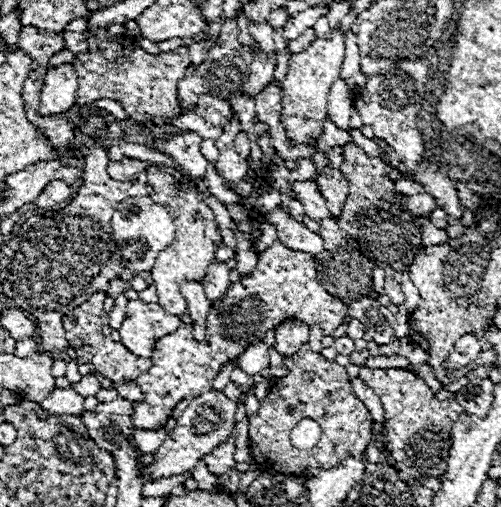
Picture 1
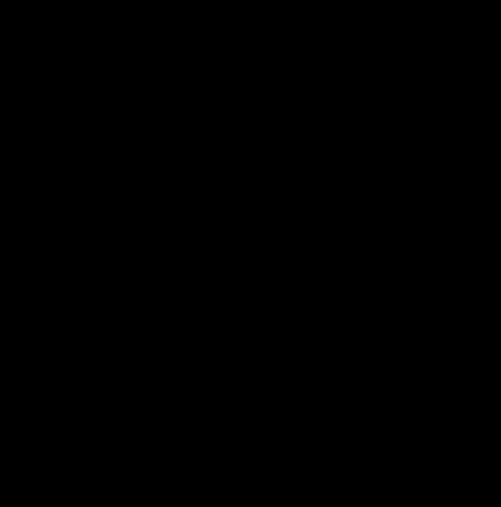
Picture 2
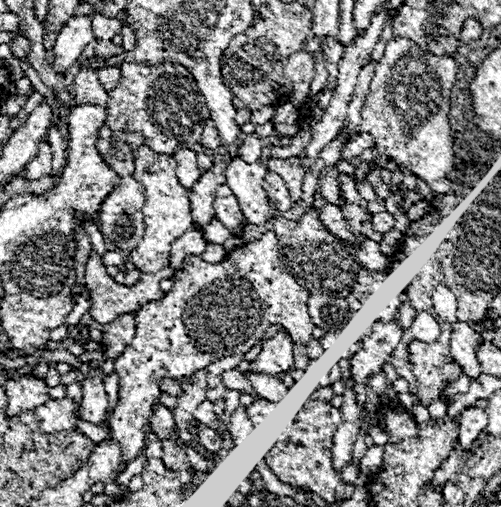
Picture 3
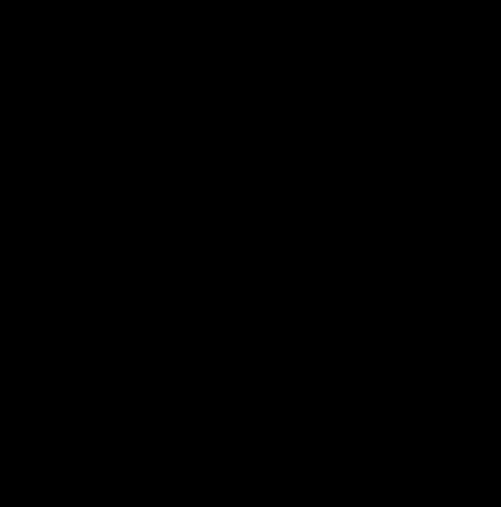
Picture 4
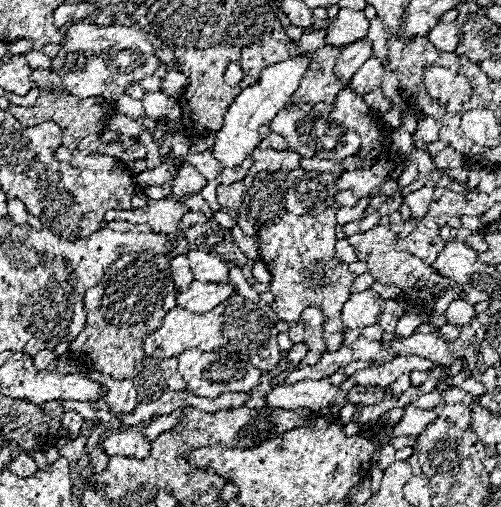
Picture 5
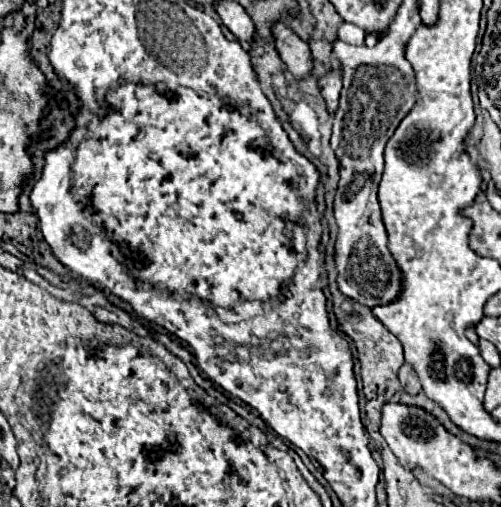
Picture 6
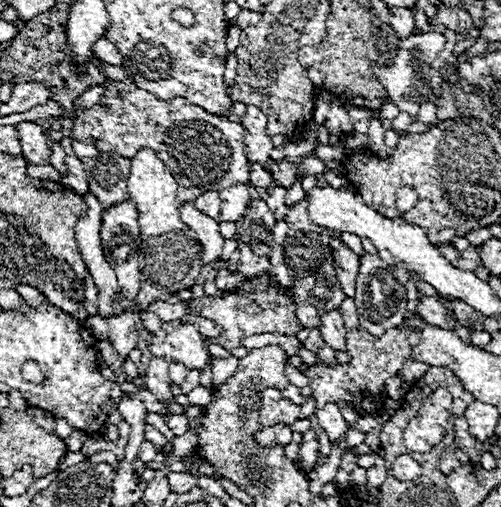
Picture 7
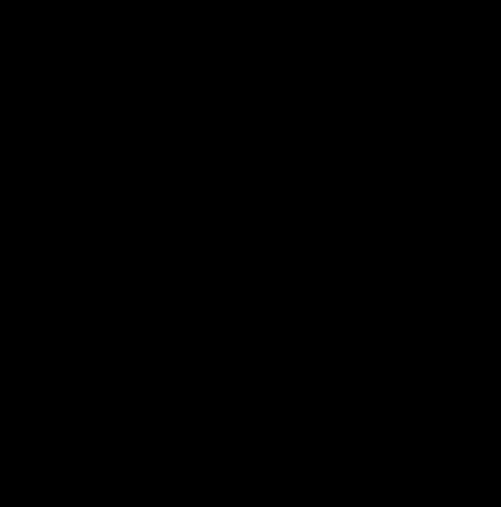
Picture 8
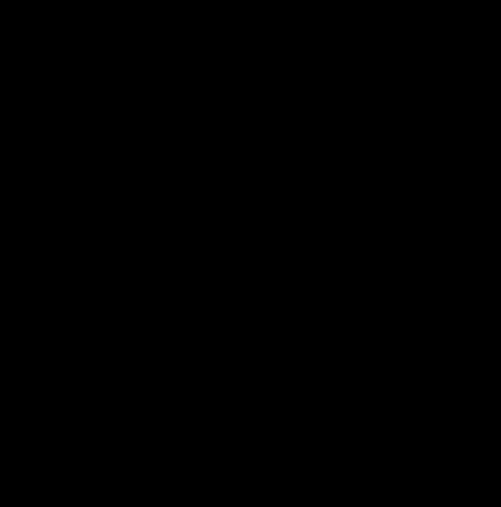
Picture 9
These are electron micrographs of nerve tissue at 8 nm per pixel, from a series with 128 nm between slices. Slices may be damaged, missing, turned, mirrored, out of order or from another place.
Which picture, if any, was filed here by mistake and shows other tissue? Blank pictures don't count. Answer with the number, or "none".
6

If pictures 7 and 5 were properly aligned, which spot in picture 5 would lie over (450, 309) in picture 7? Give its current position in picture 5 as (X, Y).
(341, 55)

